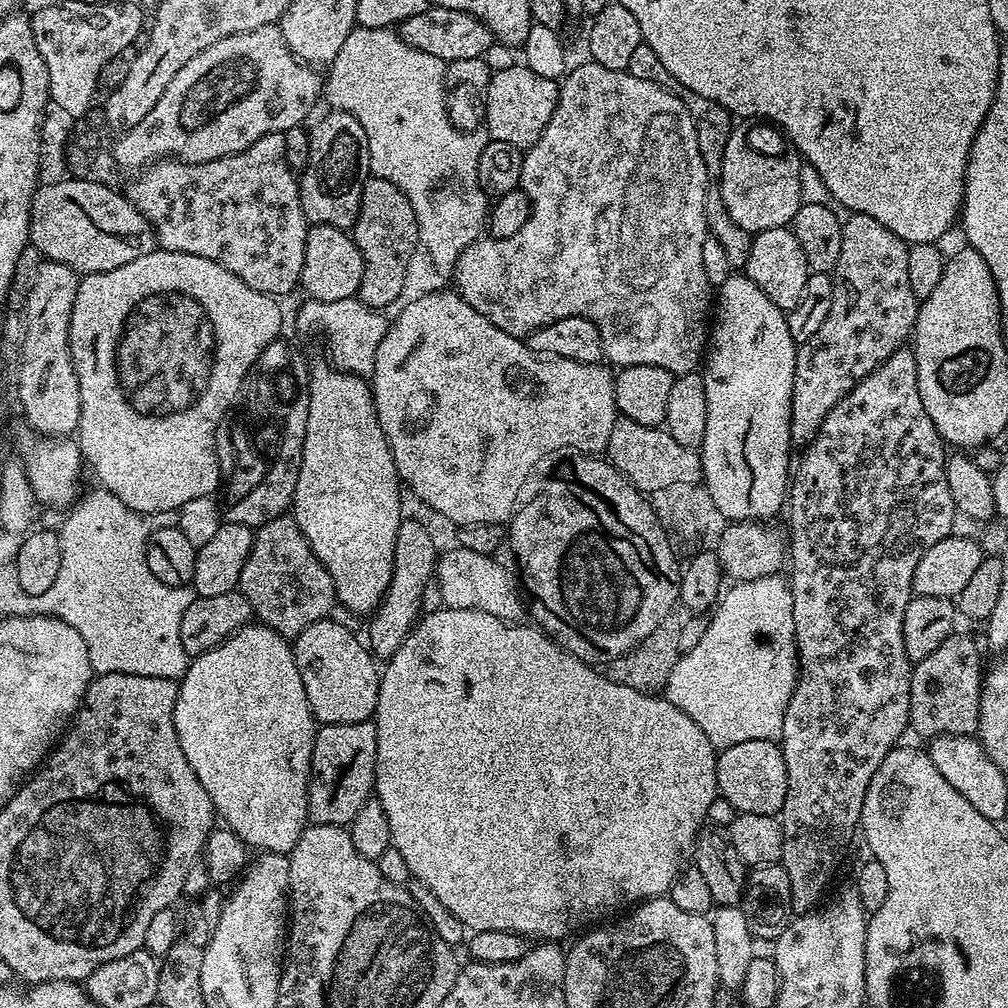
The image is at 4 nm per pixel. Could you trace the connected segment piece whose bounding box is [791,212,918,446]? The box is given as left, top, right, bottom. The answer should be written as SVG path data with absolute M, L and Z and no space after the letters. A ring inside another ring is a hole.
M851 213L843 221L842 254L838 254L836 268L831 272L834 298L830 302L830 314L826 322L806 343L796 350L794 366L794 390L792 391L791 434L793 445L807 446L820 433L822 422L830 410L834 410L842 397L852 391L852 387L866 378L890 354L905 347L904 340L913 335L916 326L918 297L910 290L910 274L906 267L908 245L894 230L882 226L870 214Z

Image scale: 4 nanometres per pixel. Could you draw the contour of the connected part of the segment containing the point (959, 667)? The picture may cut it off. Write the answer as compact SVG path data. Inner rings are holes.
M953 634L926 658L915 661L910 682L910 714L908 723L911 731L923 738L933 736L976 736L980 731L980 690L982 687L982 668L980 672L980 648L968 636Z

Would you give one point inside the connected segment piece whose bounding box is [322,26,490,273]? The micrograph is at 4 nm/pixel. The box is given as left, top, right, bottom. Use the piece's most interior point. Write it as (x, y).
(398, 93)

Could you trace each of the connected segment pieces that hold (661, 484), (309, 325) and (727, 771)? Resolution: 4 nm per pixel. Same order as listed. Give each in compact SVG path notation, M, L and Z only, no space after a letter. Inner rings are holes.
M617 415L614 430L610 430L606 456L638 491L645 494L675 486L677 482L700 484L704 474L697 449L681 446L670 438L668 429L663 426L642 426L622 415Z
M357 297L335 302L322 302L311 298L296 314L296 326L302 332L323 330L328 340L331 363L341 371L353 375L371 375L378 344L385 336L389 321L381 311L365 306Z
M755 740L738 742L723 749L716 757L715 787L719 795L734 806L737 813L766 814L776 816L783 810L786 802L786 762L775 740Z

